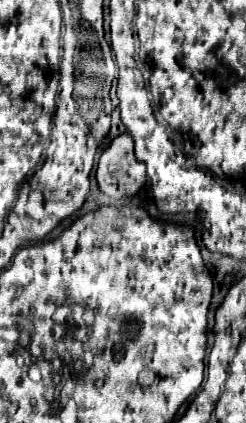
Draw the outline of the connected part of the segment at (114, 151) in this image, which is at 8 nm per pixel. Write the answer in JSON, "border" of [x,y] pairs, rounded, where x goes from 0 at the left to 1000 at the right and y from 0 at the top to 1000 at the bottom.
{"border":[[[488,317],[415,350],[390,426],[407,449],[455,468],[537,463],[593,435],[577,397],[585,388],[545,369],[537,326],[520,317]]]}

